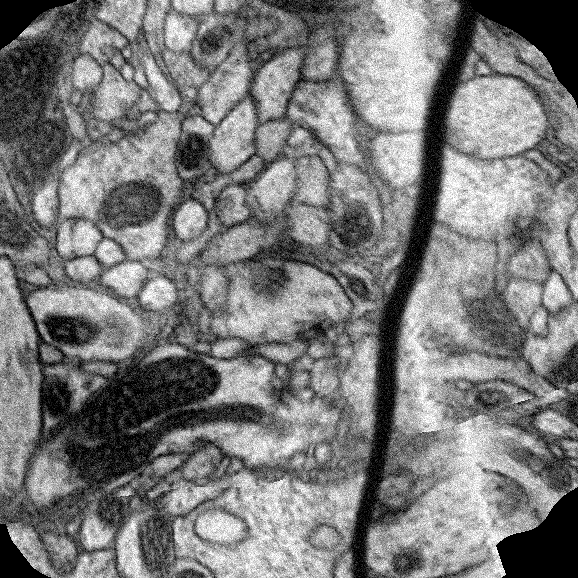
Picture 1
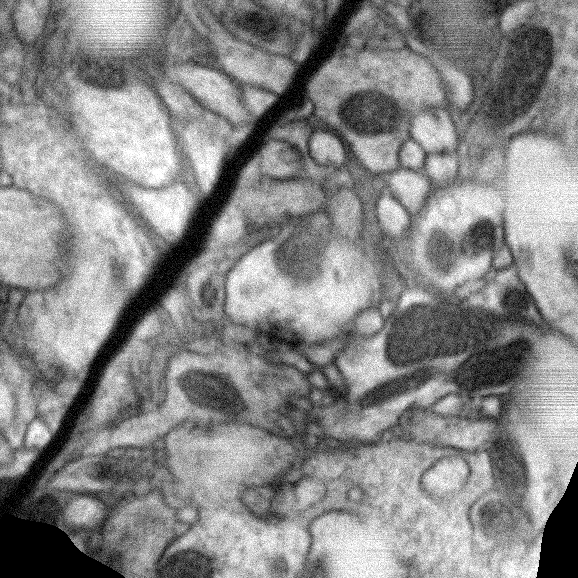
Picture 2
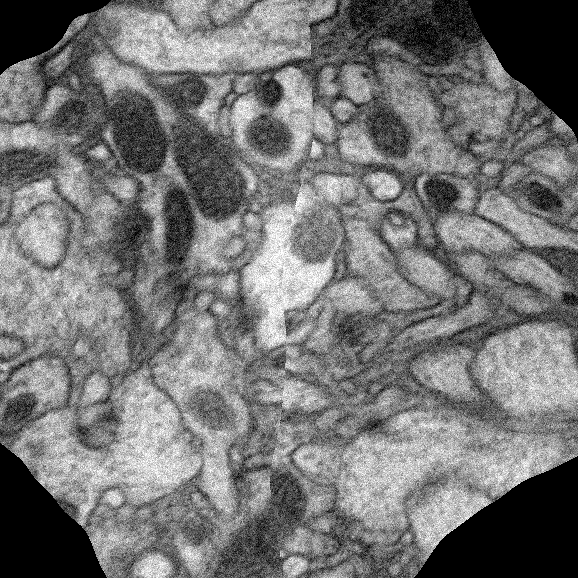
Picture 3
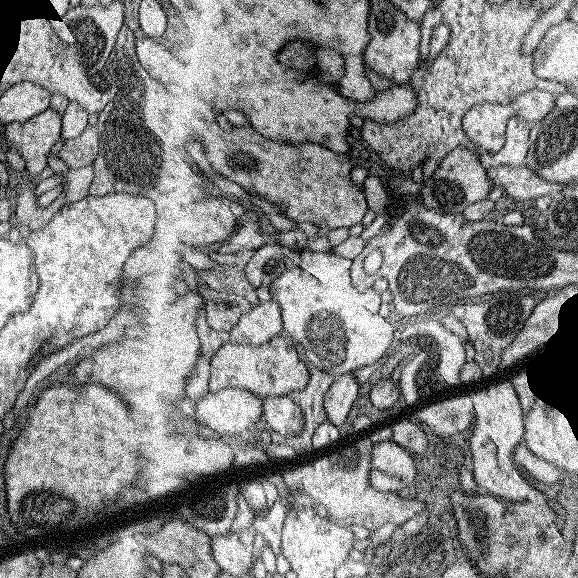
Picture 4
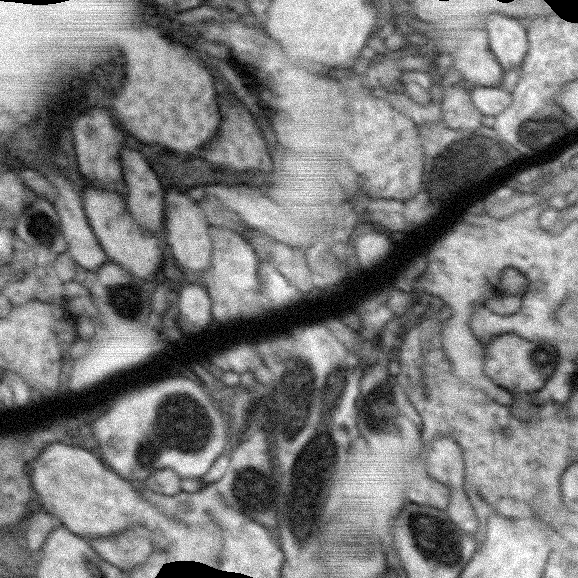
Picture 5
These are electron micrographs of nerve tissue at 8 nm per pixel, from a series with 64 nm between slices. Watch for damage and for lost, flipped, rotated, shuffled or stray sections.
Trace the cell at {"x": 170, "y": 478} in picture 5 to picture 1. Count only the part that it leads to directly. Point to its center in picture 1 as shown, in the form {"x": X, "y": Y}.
{"x": 47, "y": 355}

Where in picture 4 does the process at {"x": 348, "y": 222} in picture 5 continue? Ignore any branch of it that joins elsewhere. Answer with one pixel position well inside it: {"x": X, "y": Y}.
{"x": 200, "y": 261}

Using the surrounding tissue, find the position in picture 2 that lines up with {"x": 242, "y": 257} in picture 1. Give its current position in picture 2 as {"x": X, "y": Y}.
{"x": 307, "y": 212}

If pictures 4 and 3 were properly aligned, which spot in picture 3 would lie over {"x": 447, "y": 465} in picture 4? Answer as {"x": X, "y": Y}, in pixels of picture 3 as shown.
{"x": 335, "y": 41}

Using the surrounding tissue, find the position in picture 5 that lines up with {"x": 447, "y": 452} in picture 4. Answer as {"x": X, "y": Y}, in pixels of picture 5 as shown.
{"x": 84, "y": 425}

